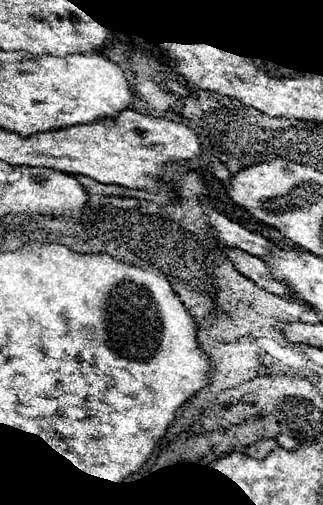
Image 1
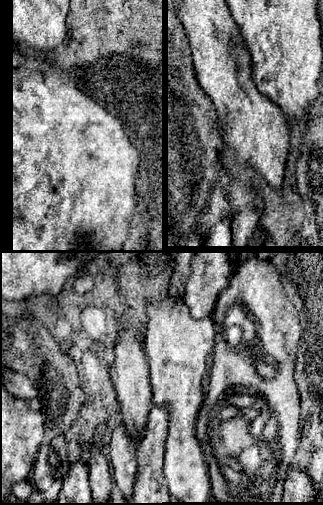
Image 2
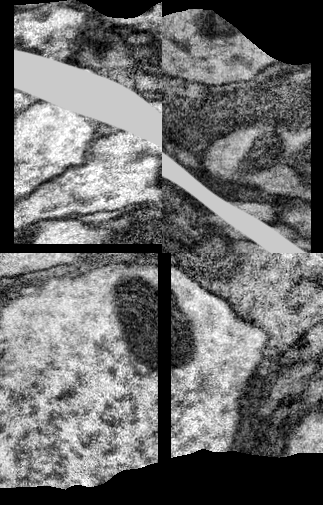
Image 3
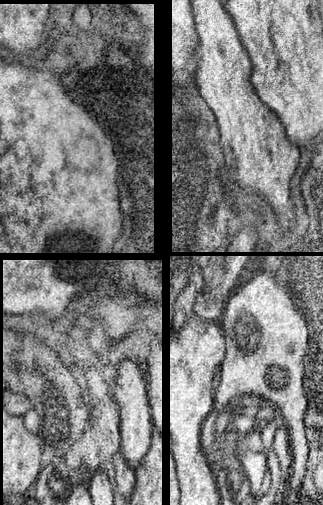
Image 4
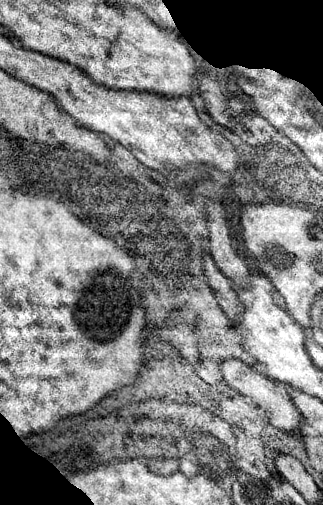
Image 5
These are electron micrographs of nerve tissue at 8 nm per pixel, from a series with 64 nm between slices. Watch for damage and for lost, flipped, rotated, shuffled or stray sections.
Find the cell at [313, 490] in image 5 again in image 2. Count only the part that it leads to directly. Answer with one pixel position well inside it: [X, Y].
[101, 484]

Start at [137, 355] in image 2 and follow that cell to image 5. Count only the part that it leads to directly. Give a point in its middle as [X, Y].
[270, 396]

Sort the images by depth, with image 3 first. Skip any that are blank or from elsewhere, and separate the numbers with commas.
3, 1, 5, 4, 2

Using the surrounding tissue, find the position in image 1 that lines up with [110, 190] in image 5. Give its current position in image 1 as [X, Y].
[88, 219]

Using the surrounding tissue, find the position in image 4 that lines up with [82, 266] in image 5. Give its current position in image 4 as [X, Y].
[88, 208]

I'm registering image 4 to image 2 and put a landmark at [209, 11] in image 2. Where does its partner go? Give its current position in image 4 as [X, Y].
[213, 17]

